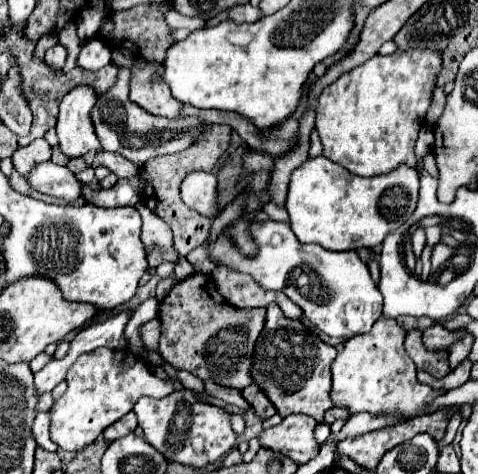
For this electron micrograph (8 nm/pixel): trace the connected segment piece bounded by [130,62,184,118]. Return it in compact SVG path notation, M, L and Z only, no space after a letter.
M140 62L136 70L132 68L130 98L132 102L140 104L142 108L146 108L146 112L154 116L178 118L182 114L184 104L170 94L170 88L164 82L150 84L150 78L156 70L160 70L156 68L156 64L146 64L146 62Z

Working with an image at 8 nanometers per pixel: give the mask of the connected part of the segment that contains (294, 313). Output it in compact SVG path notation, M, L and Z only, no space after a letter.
M216 266L212 272L212 278L216 282L218 292L230 304L234 304L238 308L252 308L252 306L266 308L270 302L276 302L282 308L286 318L290 318L290 320L302 318L302 308L296 306L292 300L288 300L288 296L284 296L284 292L264 290L248 274L240 274L240 272L232 272L228 268Z

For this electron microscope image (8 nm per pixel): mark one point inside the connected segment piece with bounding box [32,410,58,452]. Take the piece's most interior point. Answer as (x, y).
(41, 428)

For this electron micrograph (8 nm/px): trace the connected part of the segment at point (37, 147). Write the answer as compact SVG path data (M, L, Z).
M40 138L40 140L30 142L30 144L24 146L24 148L18 148L18 150L12 154L12 160L14 160L14 168L16 168L22 176L28 176L38 164L48 162L50 156L52 156L52 148L48 146L48 142L46 142L44 138Z

